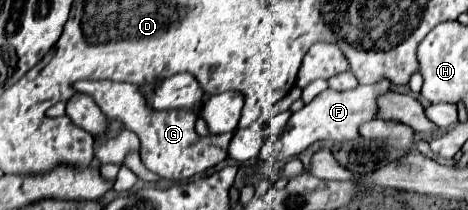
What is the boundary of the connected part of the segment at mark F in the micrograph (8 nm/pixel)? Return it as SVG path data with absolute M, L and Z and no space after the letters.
M379 82L373 86L357 86L355 90L347 92L335 92L325 90L325 94L319 94L313 102L305 104L299 112L291 114L287 122L287 130L275 140L267 140L259 152L261 162L285 162L293 156L299 156L305 152L313 142L319 140L331 140L331 142L347 142L359 136L357 128L363 122L373 120L373 114L377 114L377 94L389 92L389 82Z

